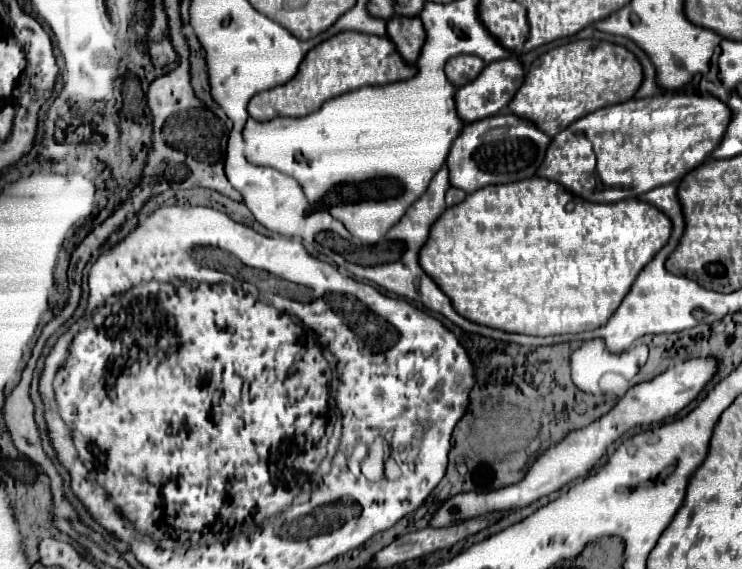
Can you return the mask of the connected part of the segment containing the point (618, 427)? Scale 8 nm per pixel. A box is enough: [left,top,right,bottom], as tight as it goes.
[430,357,718,529]

